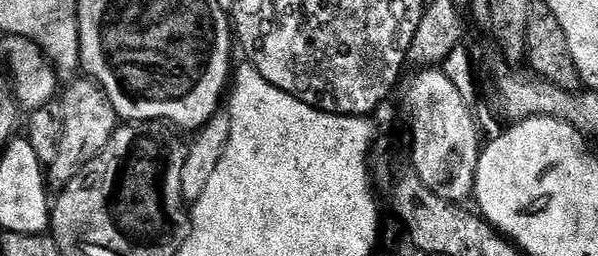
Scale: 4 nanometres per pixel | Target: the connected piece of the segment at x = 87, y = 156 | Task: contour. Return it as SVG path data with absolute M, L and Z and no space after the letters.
M80 77L69 88L62 90L59 100L62 105L62 133L58 141L58 153L53 164L47 167L48 180L58 187L65 186L90 163L111 141L119 126L119 116L111 105L107 93L98 83L88 77Z

